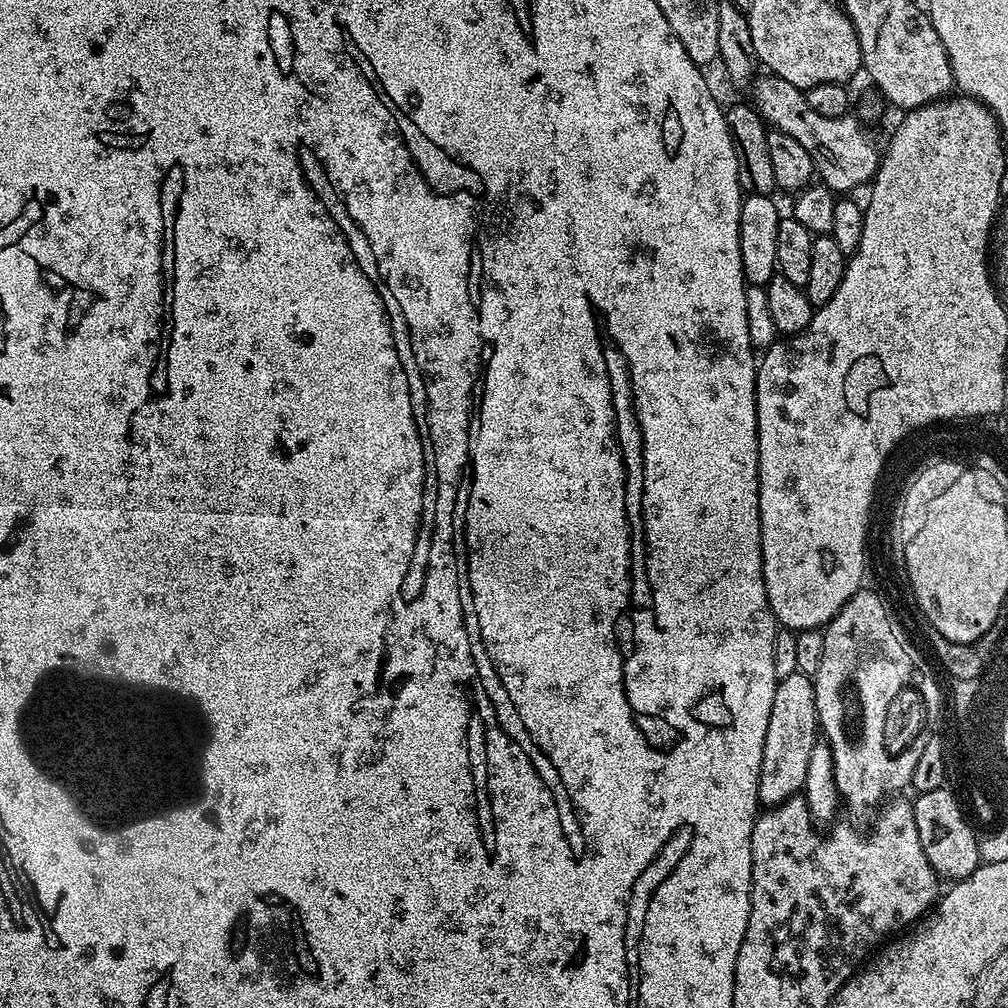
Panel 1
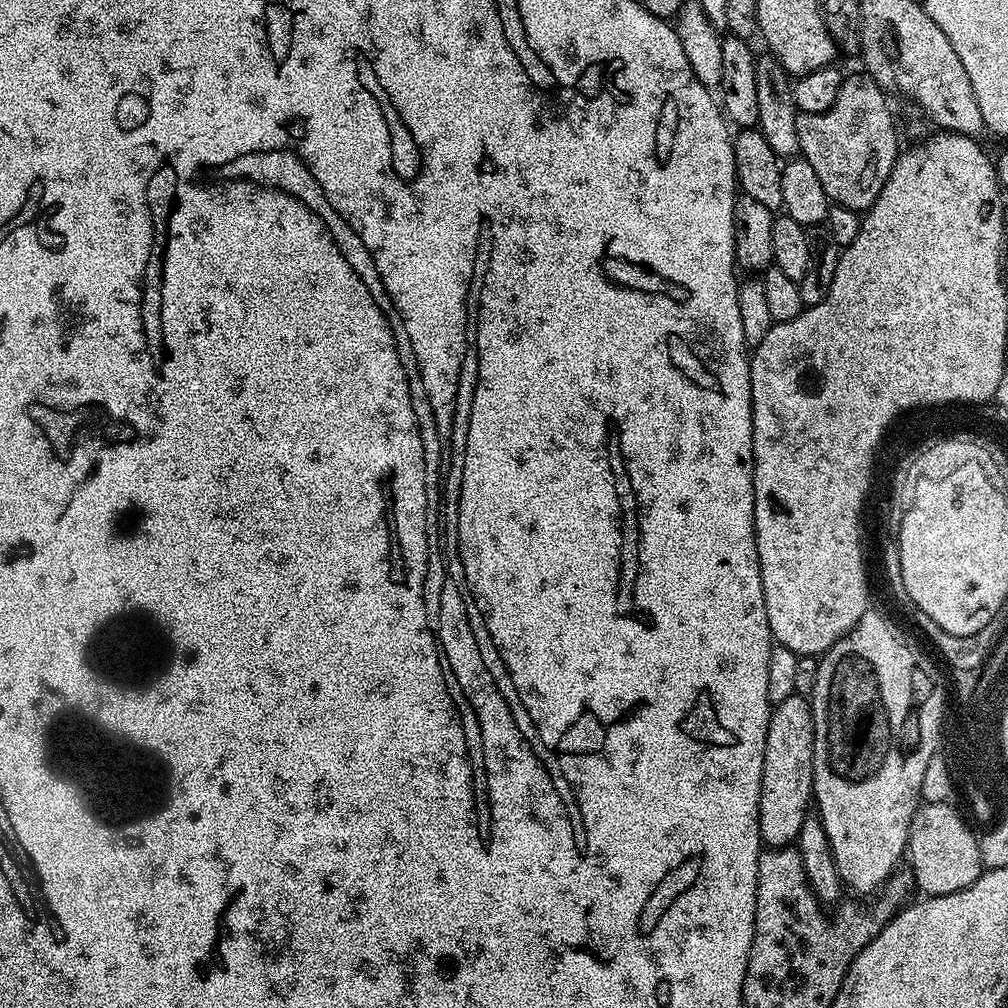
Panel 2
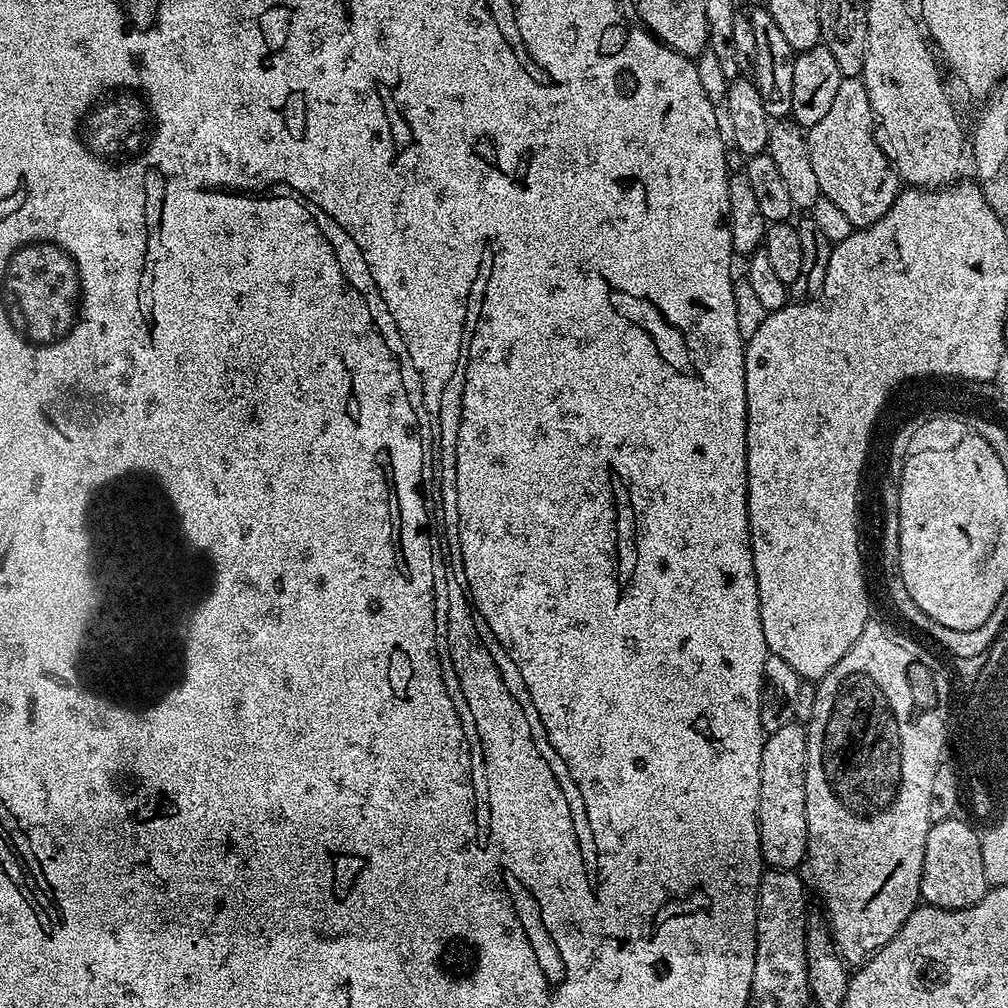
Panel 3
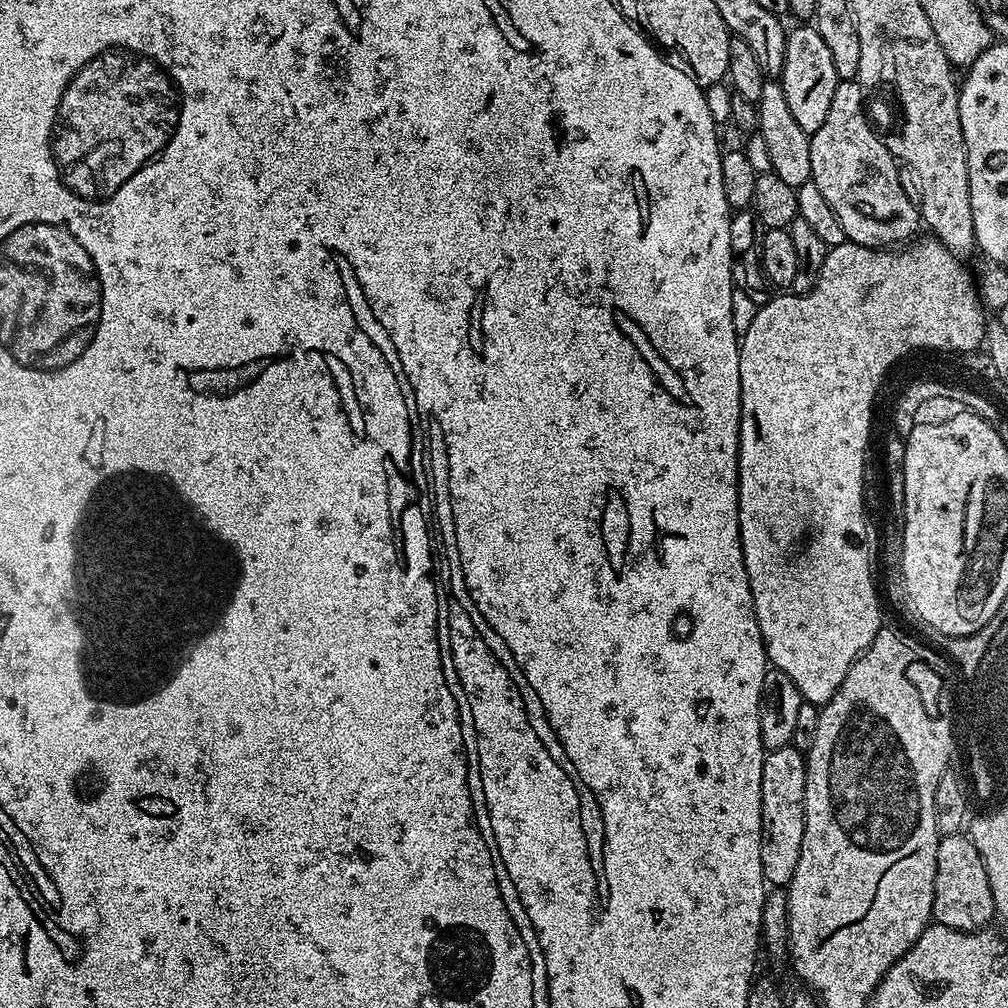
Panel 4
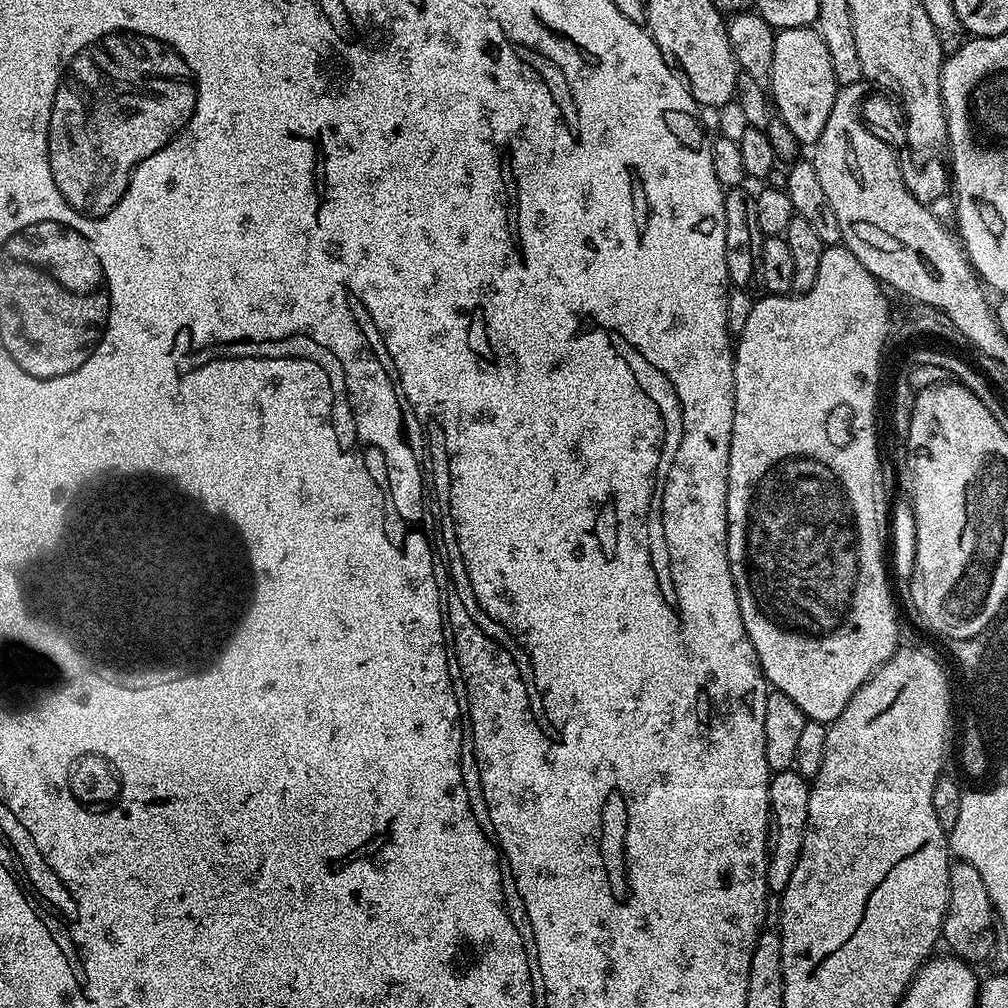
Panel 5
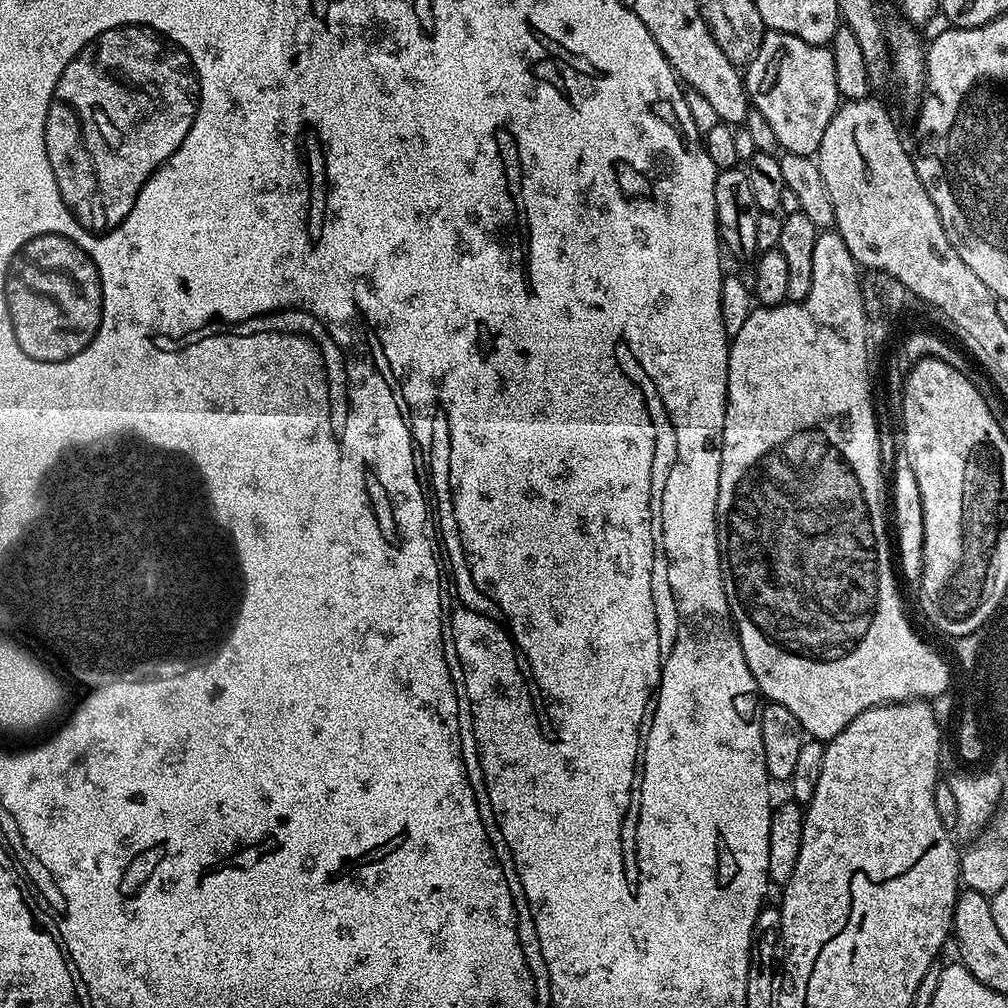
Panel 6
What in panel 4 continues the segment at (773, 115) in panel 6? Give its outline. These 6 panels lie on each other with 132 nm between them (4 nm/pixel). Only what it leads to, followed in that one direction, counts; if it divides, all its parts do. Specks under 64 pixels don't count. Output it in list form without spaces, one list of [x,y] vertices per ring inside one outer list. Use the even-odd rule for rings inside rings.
[[[796,26],[787,33],[784,69],[778,82],[784,88],[786,103],[789,104],[798,126],[809,134],[818,130],[822,122],[826,122],[826,113],[830,111],[830,101],[834,98],[837,86],[834,58],[830,58],[830,46],[822,42],[822,34],[818,34],[815,26]]]

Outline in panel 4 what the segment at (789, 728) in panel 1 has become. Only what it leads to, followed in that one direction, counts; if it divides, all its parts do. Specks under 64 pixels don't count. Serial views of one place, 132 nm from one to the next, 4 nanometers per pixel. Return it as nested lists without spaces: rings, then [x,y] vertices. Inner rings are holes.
[[[794,747],[774,748],[765,755],[762,766],[762,830],[760,853],[762,874],[772,886],[787,886],[794,878],[804,837],[804,795],[806,794],[805,753]]]

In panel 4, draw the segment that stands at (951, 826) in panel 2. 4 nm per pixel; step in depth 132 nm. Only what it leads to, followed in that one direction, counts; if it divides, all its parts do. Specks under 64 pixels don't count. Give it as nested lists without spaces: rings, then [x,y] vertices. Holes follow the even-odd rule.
[[[963,831],[941,836],[938,842],[932,920],[950,930],[979,932],[987,929],[992,916],[997,915],[994,894],[990,894],[990,878],[986,866],[982,866],[982,854],[978,854],[978,848],[971,835]]]

